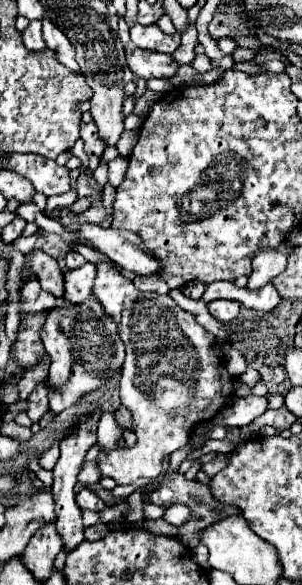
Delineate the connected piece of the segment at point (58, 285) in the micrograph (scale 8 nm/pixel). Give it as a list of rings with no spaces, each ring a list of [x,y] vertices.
[[[36,251],[30,259],[32,265],[32,275],[40,281],[42,289],[52,293],[54,297],[64,295],[64,271],[56,263],[54,257],[50,257],[44,251]]]

